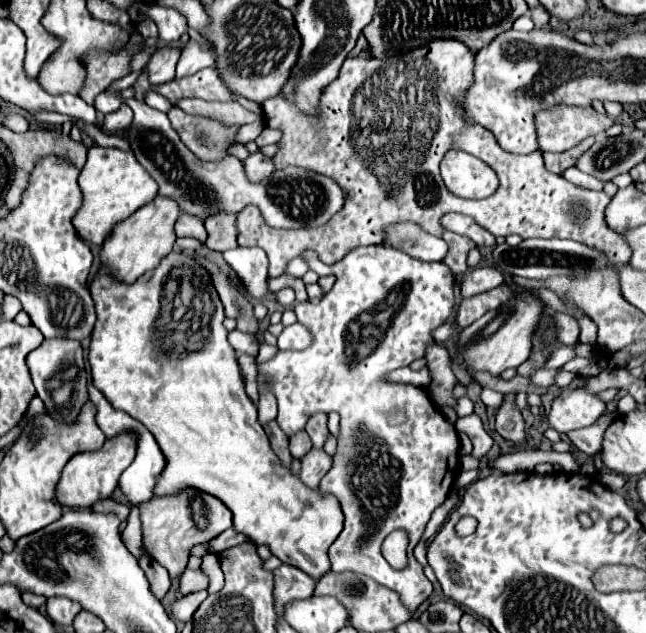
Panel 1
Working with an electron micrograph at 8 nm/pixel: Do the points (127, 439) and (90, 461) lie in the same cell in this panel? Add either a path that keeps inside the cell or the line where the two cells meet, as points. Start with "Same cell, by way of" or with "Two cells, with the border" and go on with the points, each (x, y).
Same cell, by way of (111, 455)

